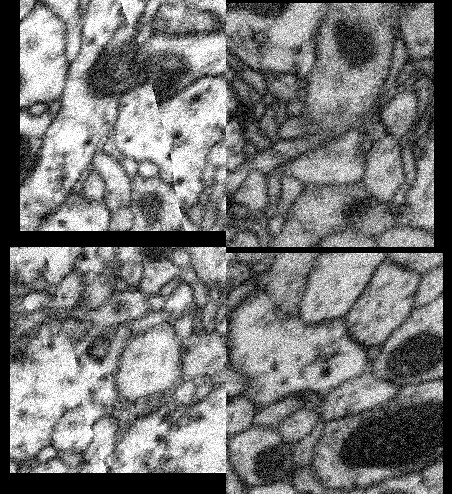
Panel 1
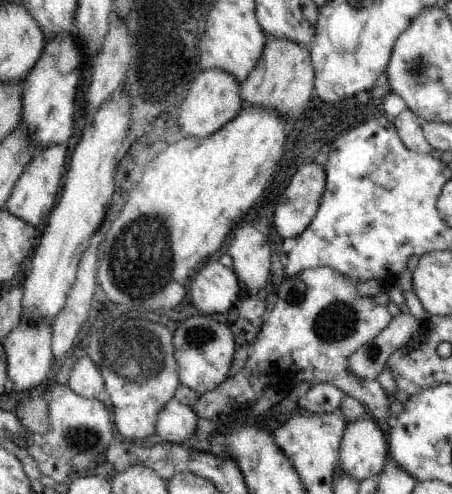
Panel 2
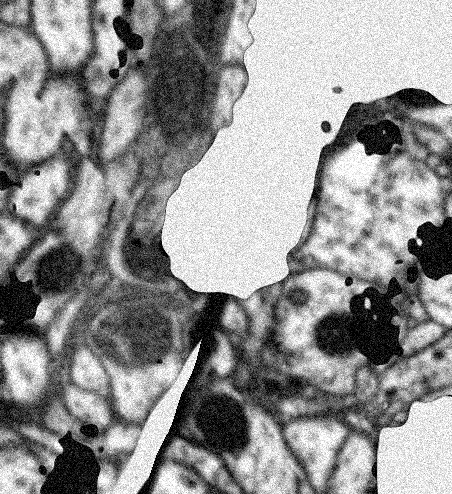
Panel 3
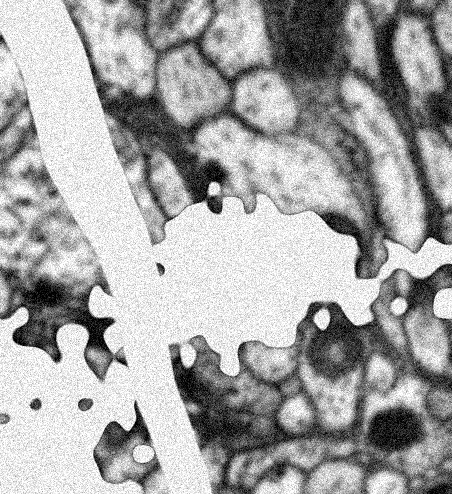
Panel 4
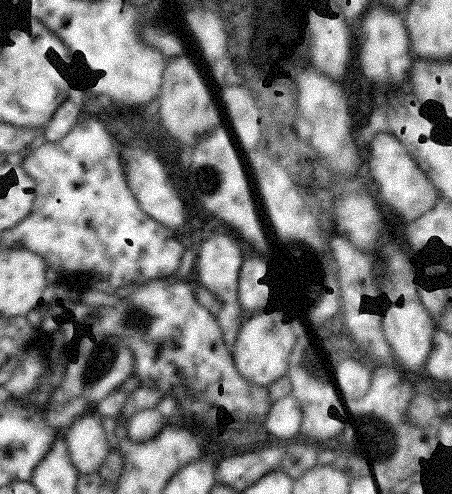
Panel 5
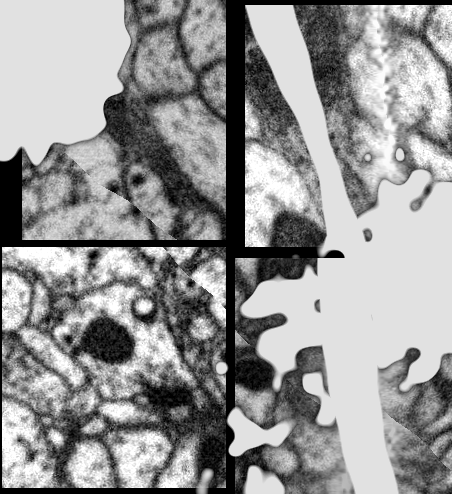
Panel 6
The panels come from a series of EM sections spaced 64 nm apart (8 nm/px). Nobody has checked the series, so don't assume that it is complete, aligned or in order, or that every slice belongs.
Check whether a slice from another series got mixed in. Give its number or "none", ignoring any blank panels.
1

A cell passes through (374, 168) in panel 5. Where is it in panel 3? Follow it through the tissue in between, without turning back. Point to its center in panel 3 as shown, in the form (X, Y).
(39, 191)

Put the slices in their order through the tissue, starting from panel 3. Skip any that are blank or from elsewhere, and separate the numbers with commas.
3, 6, 2, 4, 5

